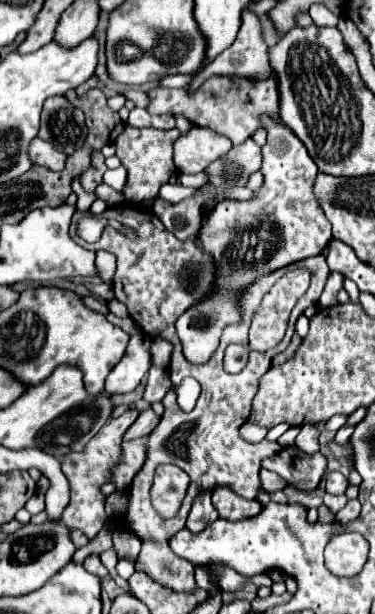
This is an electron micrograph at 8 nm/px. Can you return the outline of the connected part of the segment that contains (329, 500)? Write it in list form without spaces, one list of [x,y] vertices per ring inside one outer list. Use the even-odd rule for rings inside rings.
[[[324,494],[324,504],[336,514],[338,510],[344,508],[344,504],[348,502],[348,498],[342,494],[342,496],[334,496],[334,494]]]

